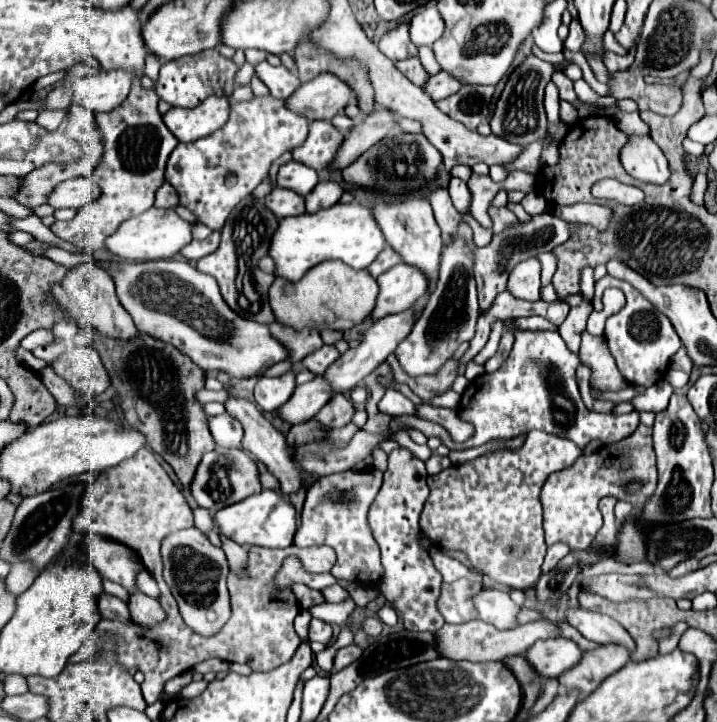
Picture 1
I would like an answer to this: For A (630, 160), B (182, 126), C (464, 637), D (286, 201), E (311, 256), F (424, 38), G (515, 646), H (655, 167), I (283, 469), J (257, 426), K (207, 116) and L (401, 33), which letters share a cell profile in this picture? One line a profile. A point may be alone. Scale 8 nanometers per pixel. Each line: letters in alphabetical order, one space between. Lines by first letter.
A H
B K
C G
D
E
F
I J
L

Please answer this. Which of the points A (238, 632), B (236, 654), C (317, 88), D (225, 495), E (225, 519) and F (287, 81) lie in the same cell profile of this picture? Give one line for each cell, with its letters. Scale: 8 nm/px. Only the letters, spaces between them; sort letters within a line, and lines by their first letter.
A B
C
D
E
F

